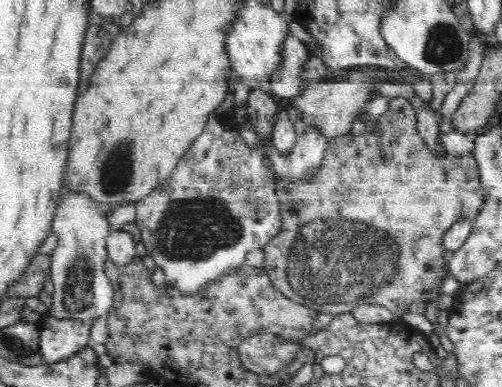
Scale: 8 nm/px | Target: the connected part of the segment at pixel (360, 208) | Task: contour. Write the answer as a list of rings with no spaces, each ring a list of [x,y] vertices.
[[[404,97],[392,99],[388,104],[388,110],[379,118],[381,122],[378,122],[376,131],[364,132],[360,135],[347,133],[343,136],[329,138],[324,159],[312,182],[306,182],[304,185],[288,184],[278,178],[276,197],[281,203],[281,233],[264,247],[263,268],[270,276],[274,287],[282,295],[295,302],[306,304],[318,313],[330,313],[335,316],[351,312],[358,307],[358,304],[369,303],[384,306],[399,318],[405,311],[408,311],[411,303],[430,302],[439,295],[443,279],[448,274],[448,271],[444,270],[445,249],[442,246],[444,233],[459,219],[474,219],[483,206],[485,190],[481,186],[477,163],[472,153],[465,157],[454,157],[449,153],[445,157],[434,155],[433,148],[428,147],[416,132],[416,111],[411,102]]]

